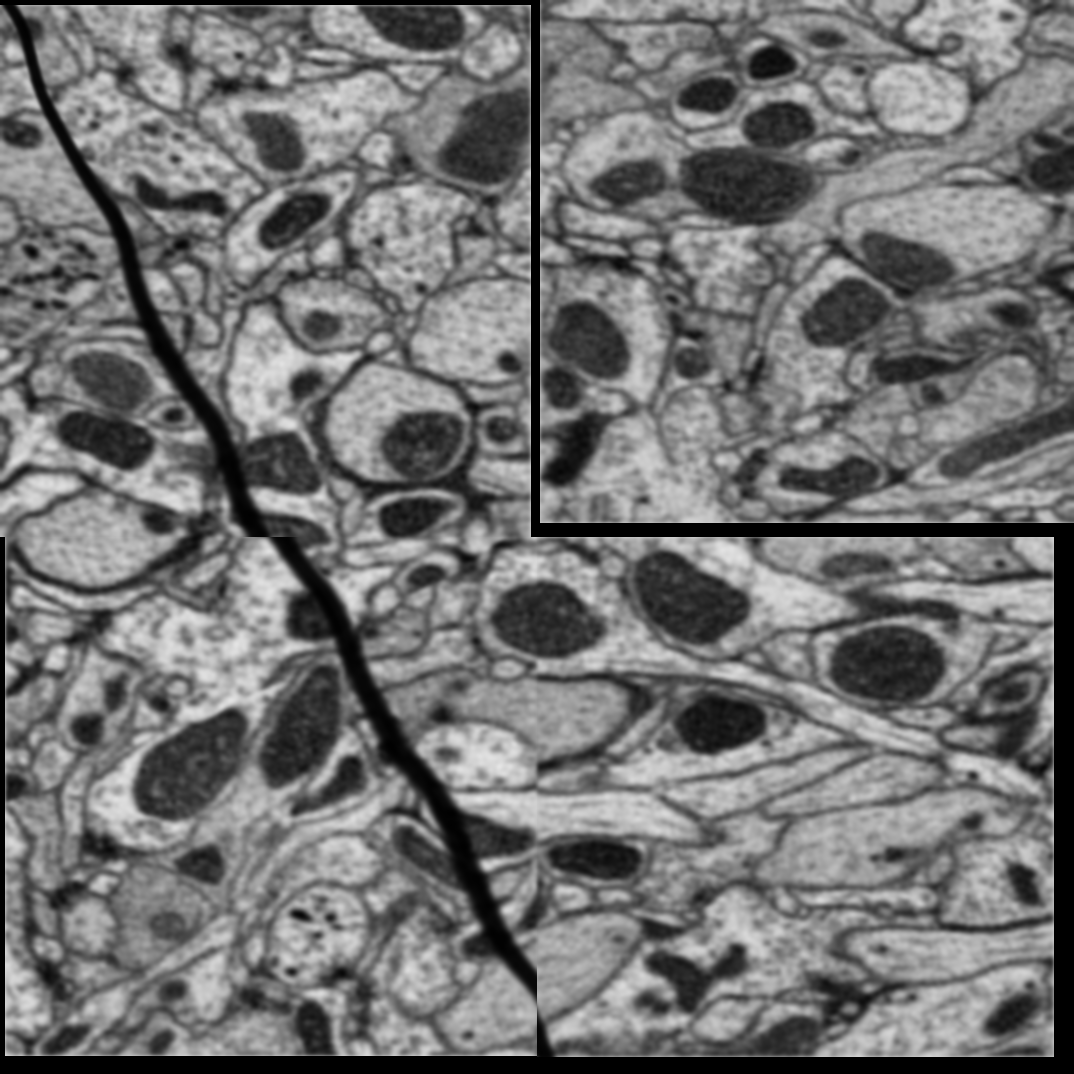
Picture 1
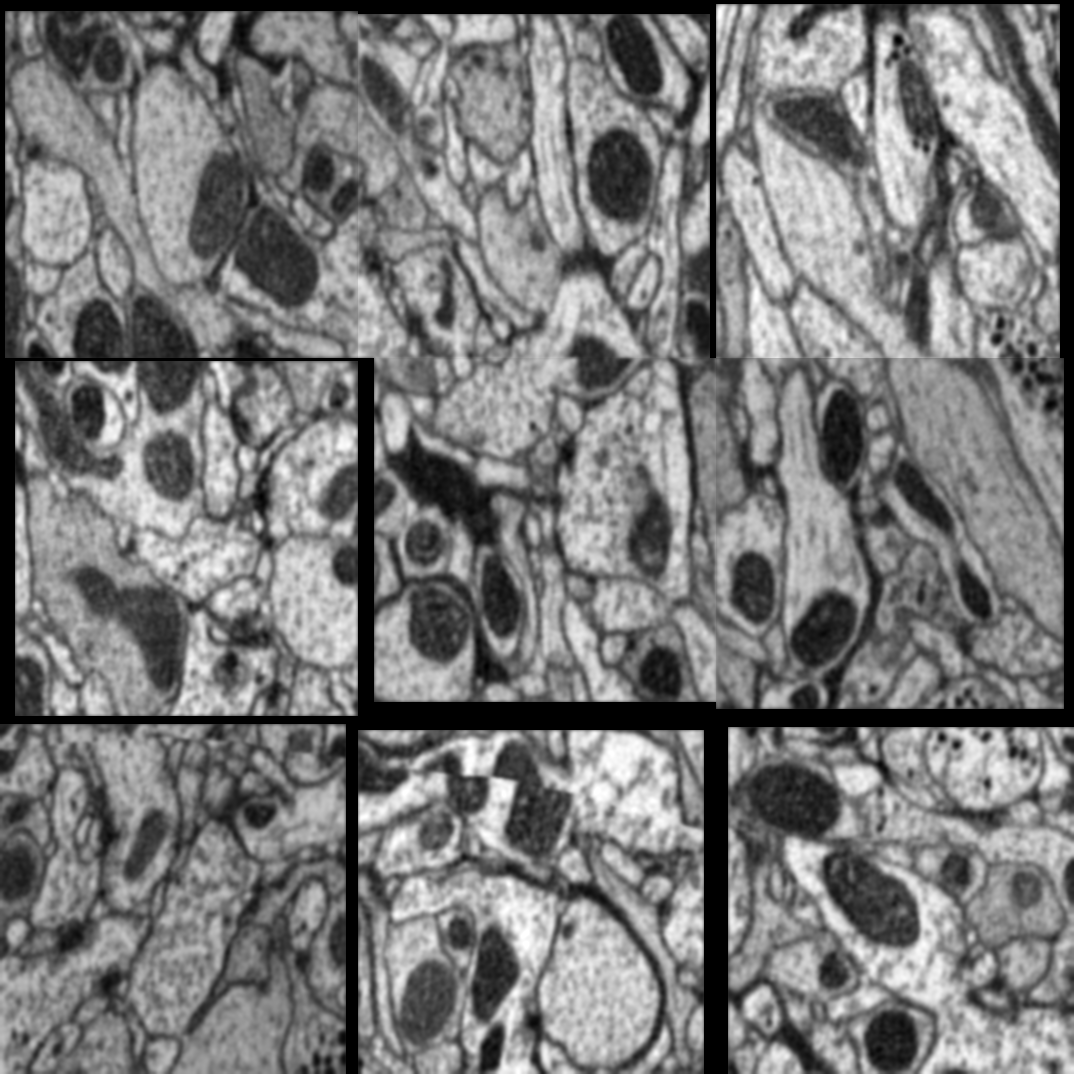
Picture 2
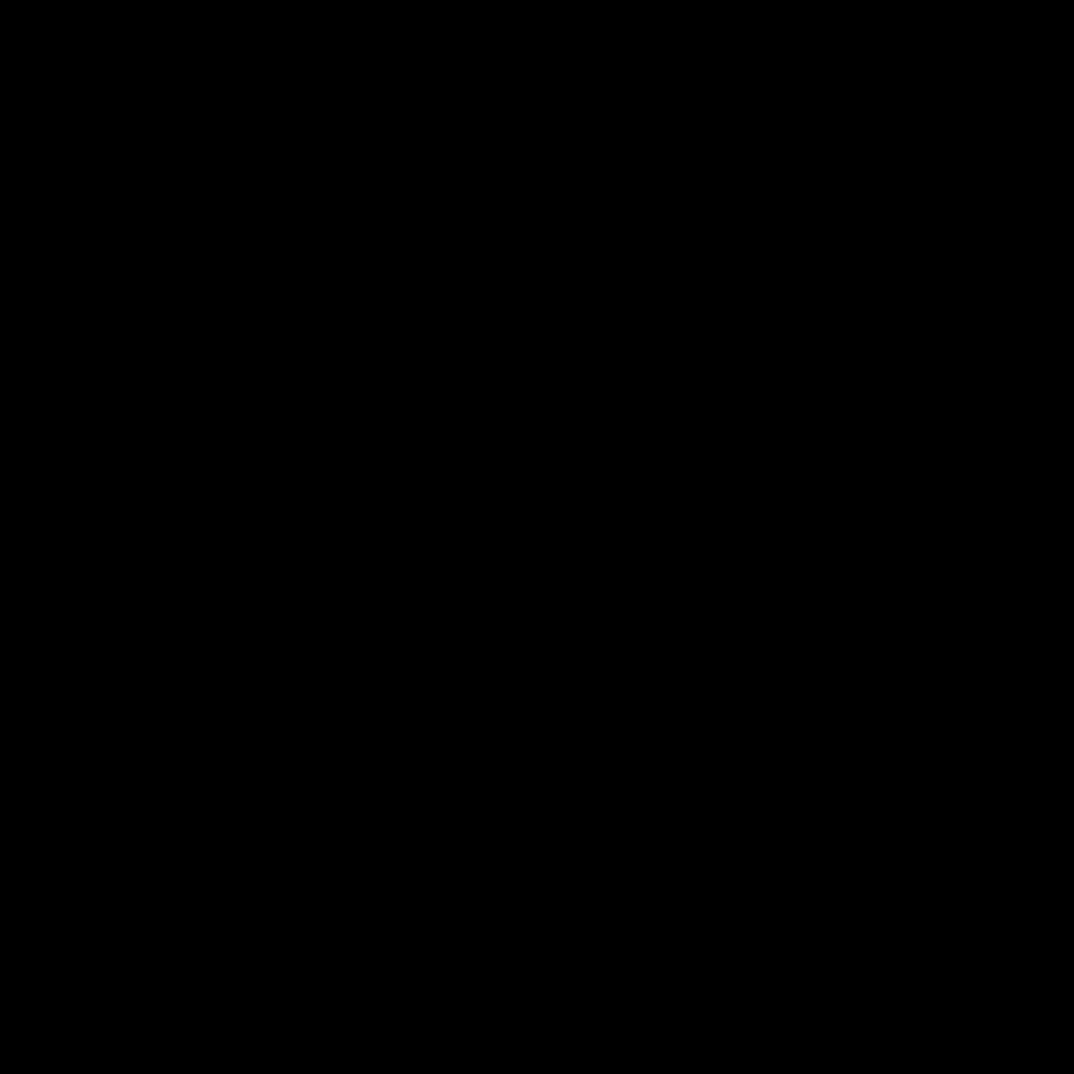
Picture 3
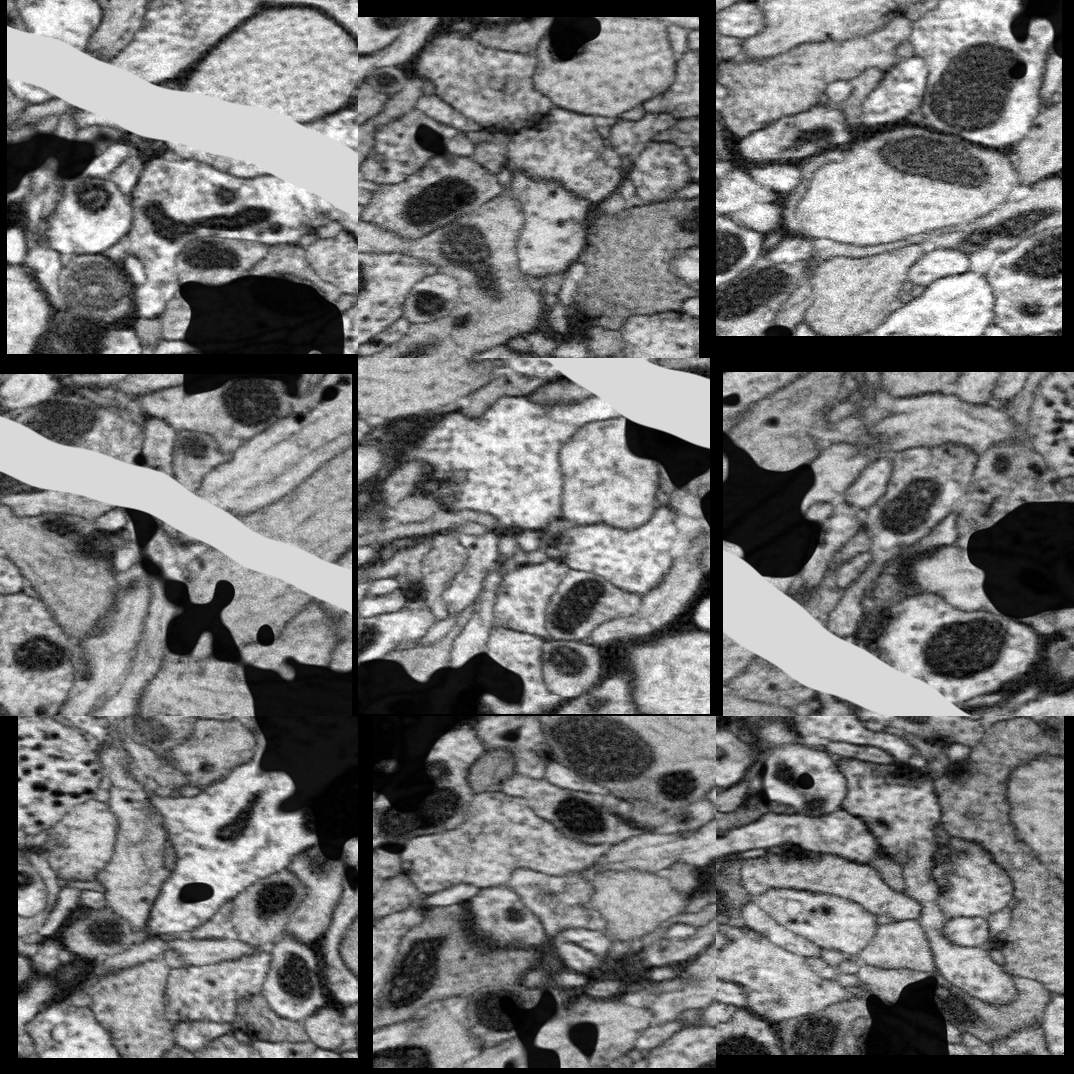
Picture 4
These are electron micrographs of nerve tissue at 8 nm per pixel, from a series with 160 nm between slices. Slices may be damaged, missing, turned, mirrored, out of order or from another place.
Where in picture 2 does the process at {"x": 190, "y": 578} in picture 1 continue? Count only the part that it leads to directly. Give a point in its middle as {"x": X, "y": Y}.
{"x": 626, "y": 867}

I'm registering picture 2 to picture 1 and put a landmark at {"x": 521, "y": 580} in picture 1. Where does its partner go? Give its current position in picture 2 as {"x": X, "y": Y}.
{"x": 601, "y": 535}

